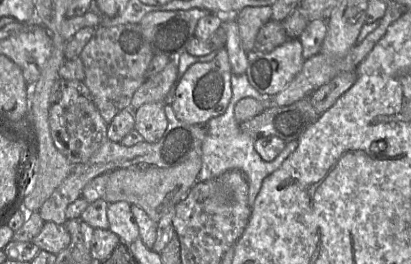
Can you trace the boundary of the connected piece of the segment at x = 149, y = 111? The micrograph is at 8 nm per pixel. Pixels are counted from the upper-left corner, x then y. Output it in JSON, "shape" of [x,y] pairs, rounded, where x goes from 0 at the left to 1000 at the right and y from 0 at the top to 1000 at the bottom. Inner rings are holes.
{"shape":[[[399,386],[353,390],[326,432],[328,489],[353,538],[382,538],[397,515],[409,477]]]}

